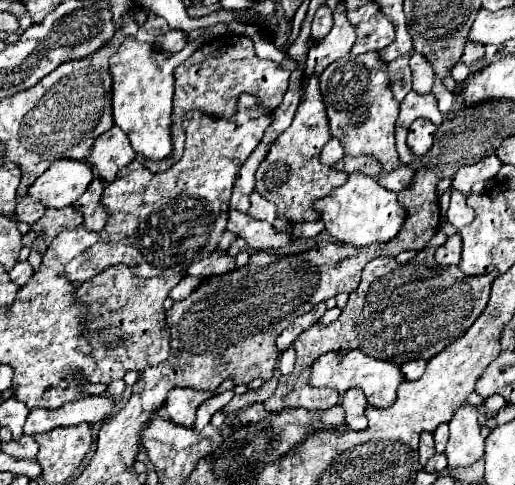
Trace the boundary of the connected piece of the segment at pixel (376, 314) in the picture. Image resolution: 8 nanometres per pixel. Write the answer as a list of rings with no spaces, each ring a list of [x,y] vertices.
[[[434,236],[424,250],[410,262],[398,264],[392,256],[380,256],[366,264],[362,270],[360,286],[350,292],[350,300],[342,314],[332,324],[316,322],[304,330],[296,342],[296,364],[286,376],[280,376],[276,392],[264,402],[268,412],[280,408],[310,408],[324,410],[340,402],[336,390],[310,388],[308,370],[312,362],[330,350],[360,348],[376,360],[404,364],[410,360],[430,360],[474,324],[486,308],[494,274],[466,276],[458,266],[440,266],[434,260],[438,236]]]

